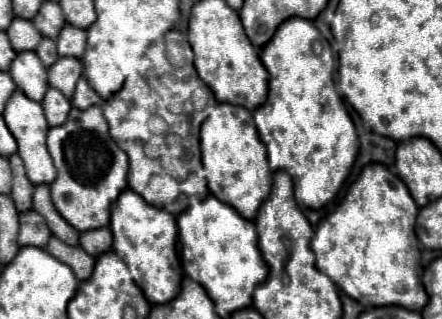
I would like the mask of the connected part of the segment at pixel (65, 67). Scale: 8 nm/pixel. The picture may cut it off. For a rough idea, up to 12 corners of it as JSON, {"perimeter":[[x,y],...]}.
{"perimeter":[[59,58],[49,70],[49,86],[73,98],[83,74],[77,58]]}

